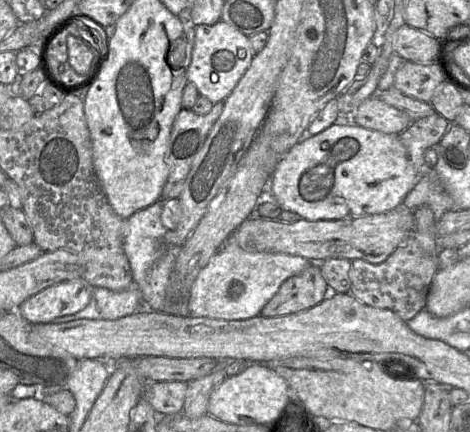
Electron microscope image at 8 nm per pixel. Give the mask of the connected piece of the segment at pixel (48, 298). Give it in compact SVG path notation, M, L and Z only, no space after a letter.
M83 278L45 288L26 299L18 314L32 325L51 323L55 318L75 314L90 302L92 287Z

